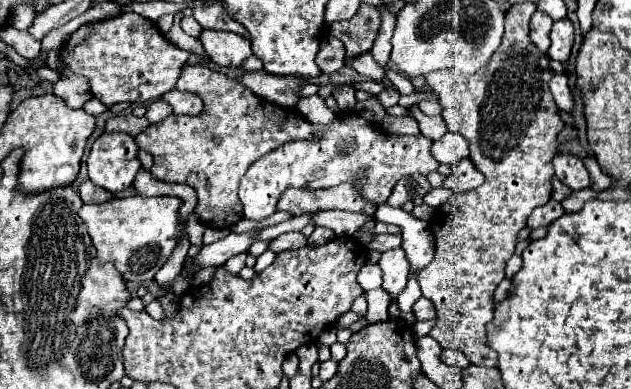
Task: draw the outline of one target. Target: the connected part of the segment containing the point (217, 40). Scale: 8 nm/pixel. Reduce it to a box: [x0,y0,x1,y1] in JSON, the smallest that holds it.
[200,31,252,67]

